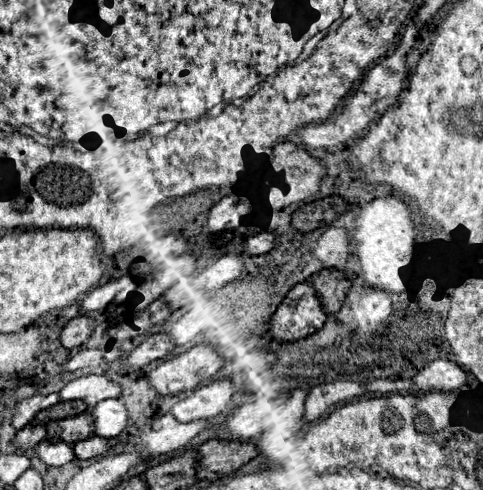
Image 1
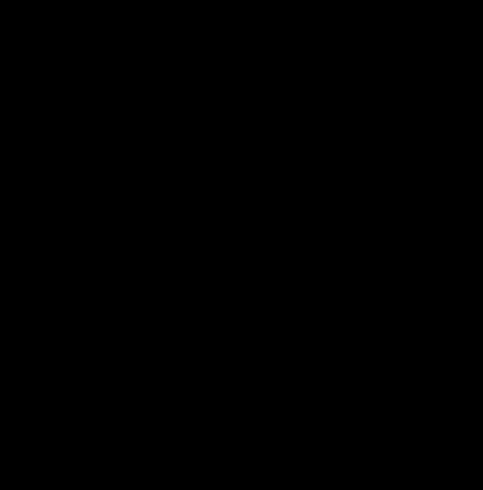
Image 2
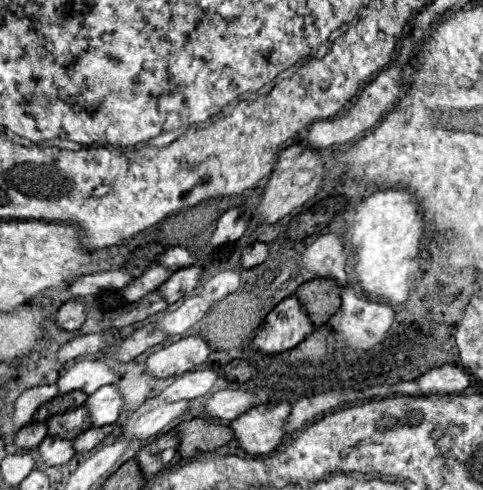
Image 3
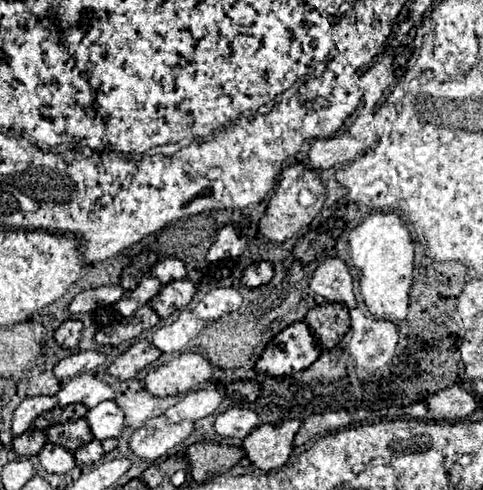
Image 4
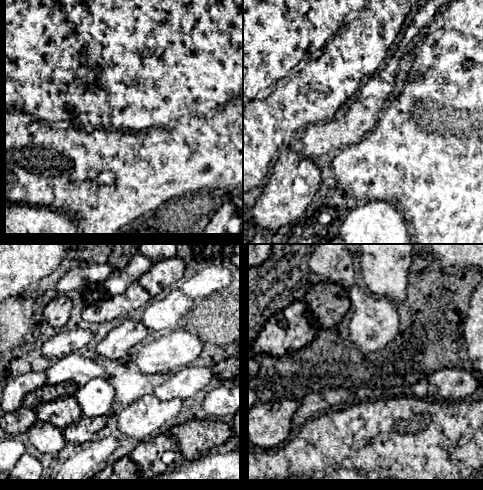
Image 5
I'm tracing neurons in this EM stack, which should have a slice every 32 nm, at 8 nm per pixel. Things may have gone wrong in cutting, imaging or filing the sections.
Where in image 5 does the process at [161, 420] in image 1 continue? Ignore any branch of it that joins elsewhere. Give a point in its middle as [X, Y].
[147, 414]

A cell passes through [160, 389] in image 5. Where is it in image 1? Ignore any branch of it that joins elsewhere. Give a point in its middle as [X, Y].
[211, 400]

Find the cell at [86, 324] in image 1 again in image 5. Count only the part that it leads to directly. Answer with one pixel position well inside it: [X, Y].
[58, 312]

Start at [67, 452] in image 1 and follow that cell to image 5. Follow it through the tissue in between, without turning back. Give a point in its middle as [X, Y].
[50, 440]

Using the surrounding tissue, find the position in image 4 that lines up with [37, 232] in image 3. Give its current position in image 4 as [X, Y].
[44, 243]

